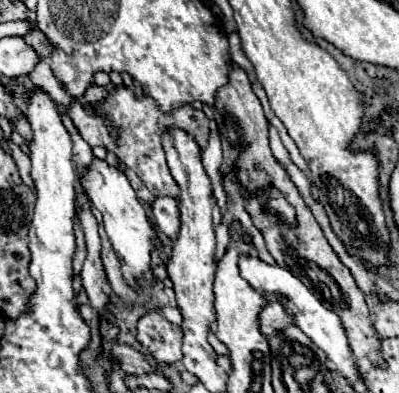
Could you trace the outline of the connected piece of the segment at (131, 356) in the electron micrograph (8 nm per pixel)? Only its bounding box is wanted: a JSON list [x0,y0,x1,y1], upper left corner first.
[115,345,155,375]

